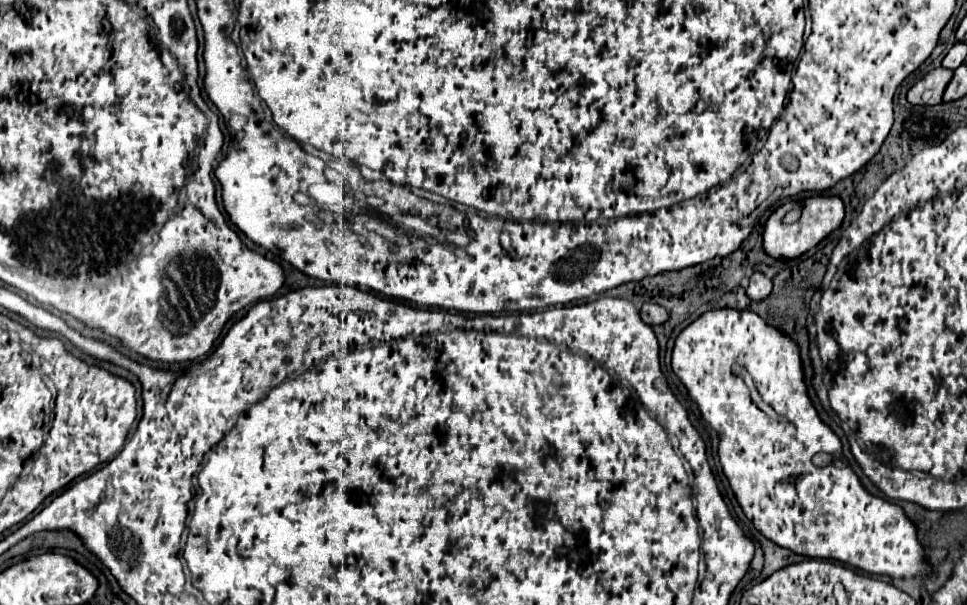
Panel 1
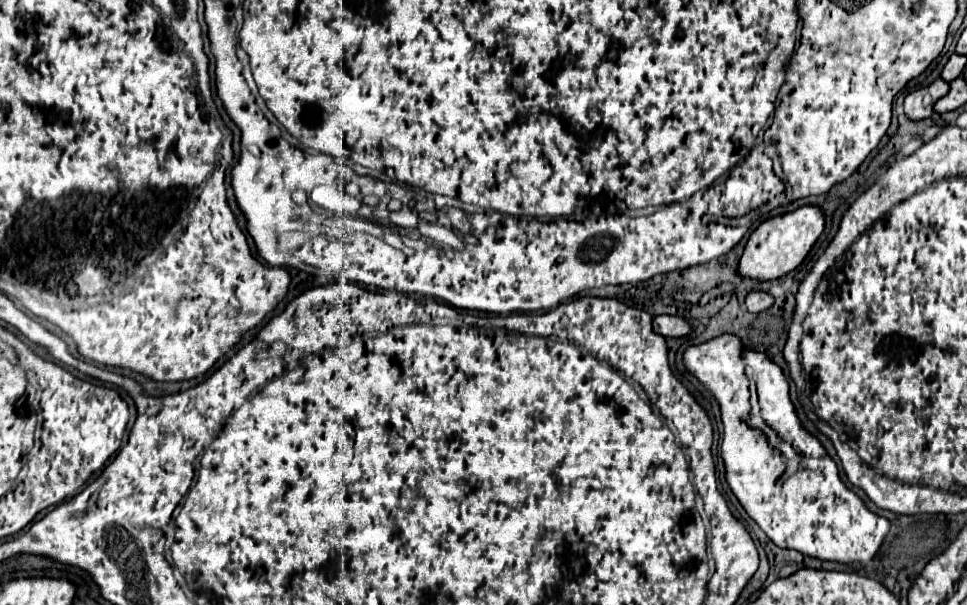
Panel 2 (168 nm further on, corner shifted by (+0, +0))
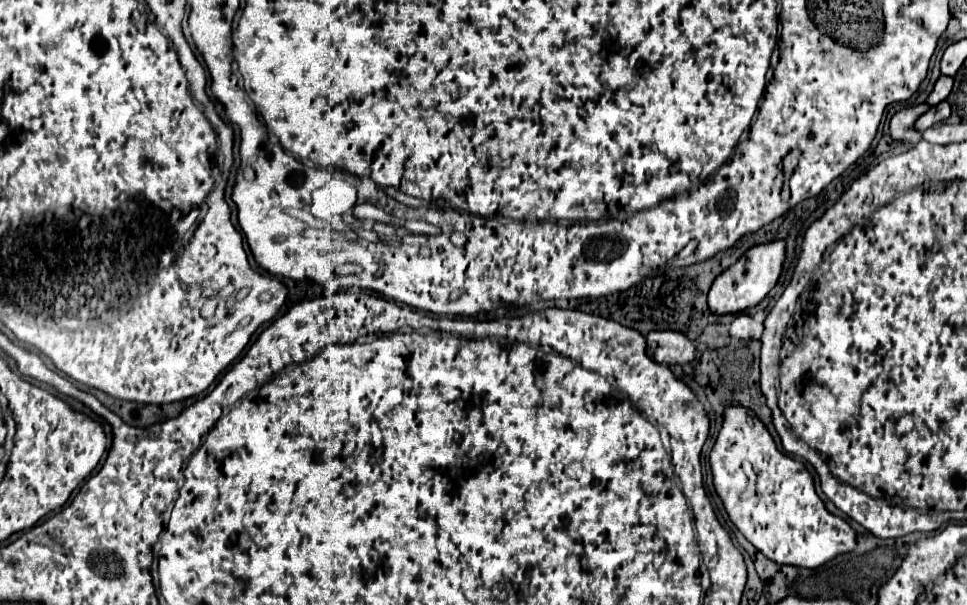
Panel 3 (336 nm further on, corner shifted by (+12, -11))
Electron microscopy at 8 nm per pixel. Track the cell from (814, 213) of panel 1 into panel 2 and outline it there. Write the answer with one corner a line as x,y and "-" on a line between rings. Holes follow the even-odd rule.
802,206
792,212
764,220
752,232
744,248
738,272
744,278
754,278
754,280
774,280
788,274
790,270
802,264
802,260
808,256
808,252
824,232
824,228
826,228
826,216
820,206

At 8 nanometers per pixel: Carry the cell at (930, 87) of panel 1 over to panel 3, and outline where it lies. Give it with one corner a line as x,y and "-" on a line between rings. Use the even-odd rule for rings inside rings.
926,103
916,105
916,107
908,107
898,111
892,119
890,119
890,137
894,141
906,141
906,143
918,143
922,139
922,135
914,129
916,119
928,111
930,107

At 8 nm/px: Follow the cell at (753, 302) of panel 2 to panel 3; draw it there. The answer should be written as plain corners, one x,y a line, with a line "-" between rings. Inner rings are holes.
736,315
734,323
730,325
730,337
734,339
742,339
742,341
748,341
748,339
760,339
762,337
762,323
758,323
756,319
748,317
748,315

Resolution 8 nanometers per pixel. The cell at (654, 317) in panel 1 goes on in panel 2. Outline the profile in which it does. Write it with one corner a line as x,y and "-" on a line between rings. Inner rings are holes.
660,314
652,318
652,328
662,334
662,336
686,336
690,332
690,326
686,320
678,318
678,316
668,316
668,314

